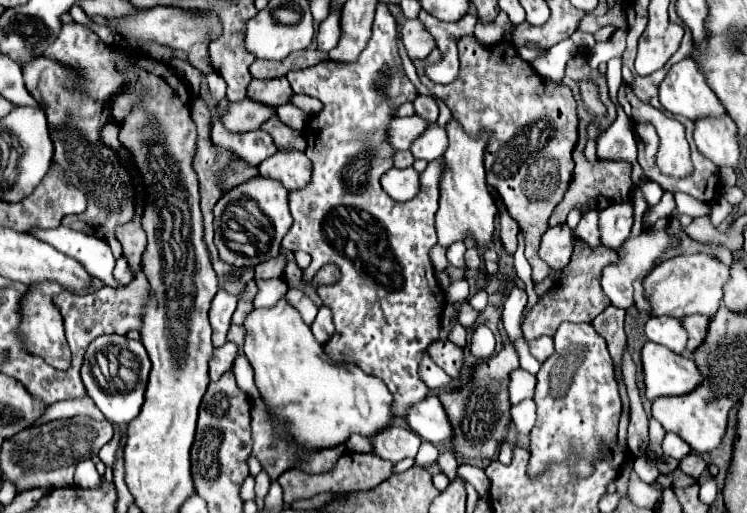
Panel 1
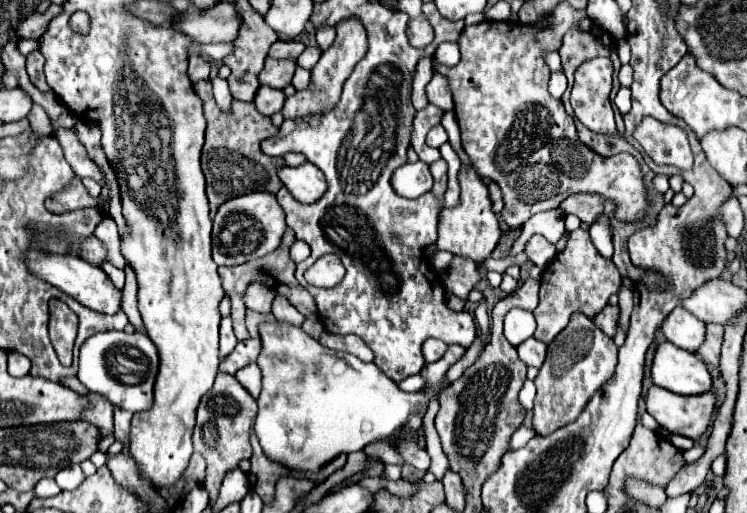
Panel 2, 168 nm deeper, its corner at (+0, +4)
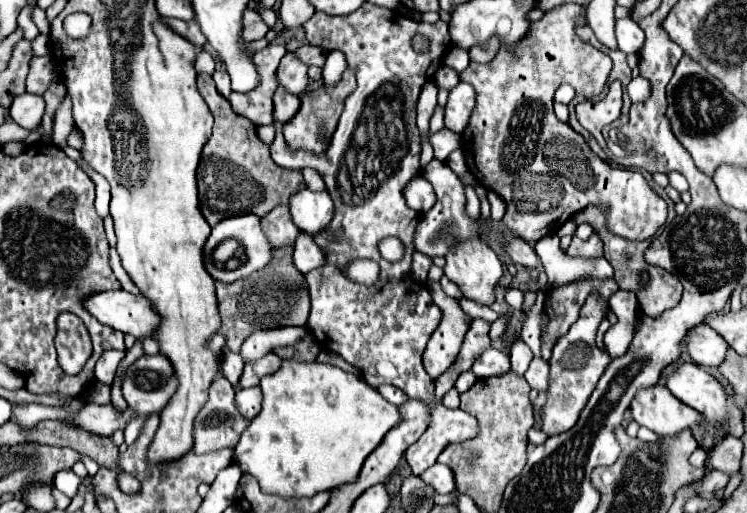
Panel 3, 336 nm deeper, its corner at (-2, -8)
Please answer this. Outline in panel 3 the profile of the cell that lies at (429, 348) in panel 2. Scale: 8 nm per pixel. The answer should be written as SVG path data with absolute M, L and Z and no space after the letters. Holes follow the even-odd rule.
M439 282L429 284L429 292L433 296L433 302L441 308L443 318L439 328L433 332L425 352L423 352L423 366L427 374L435 380L439 374L443 374L453 360L457 358L457 352L461 348L463 336L469 330L471 318L461 310L459 302L449 298Z

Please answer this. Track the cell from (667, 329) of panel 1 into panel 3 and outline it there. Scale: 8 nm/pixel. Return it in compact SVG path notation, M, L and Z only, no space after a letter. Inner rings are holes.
M697 324L697 328L691 328L689 336L683 340L683 346L697 366L707 368L719 366L727 352L727 342L707 324Z

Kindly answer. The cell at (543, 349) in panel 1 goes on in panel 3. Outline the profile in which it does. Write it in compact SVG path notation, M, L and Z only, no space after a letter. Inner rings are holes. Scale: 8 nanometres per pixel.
M533 358L527 372L525 372L525 380L529 382L531 388L545 390L547 380L549 380L549 364L543 358Z

